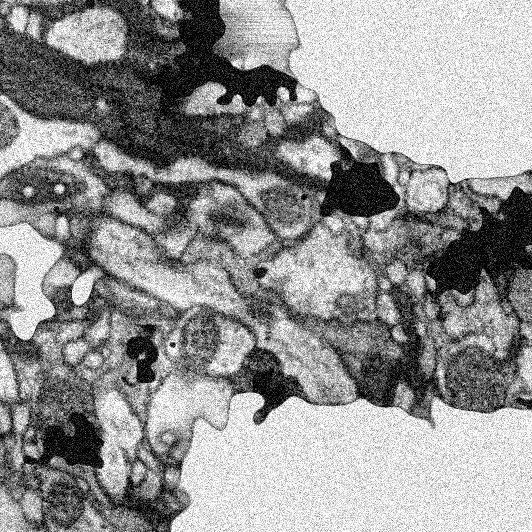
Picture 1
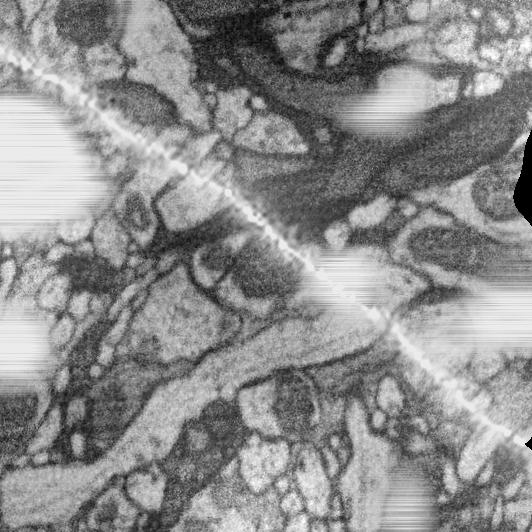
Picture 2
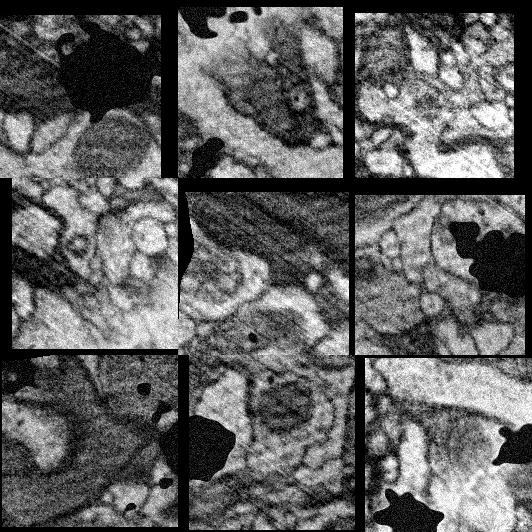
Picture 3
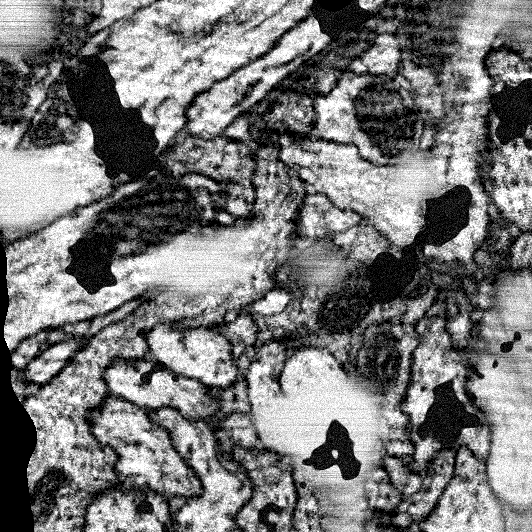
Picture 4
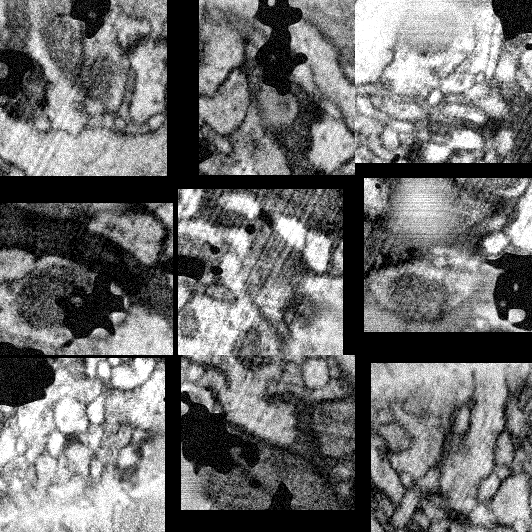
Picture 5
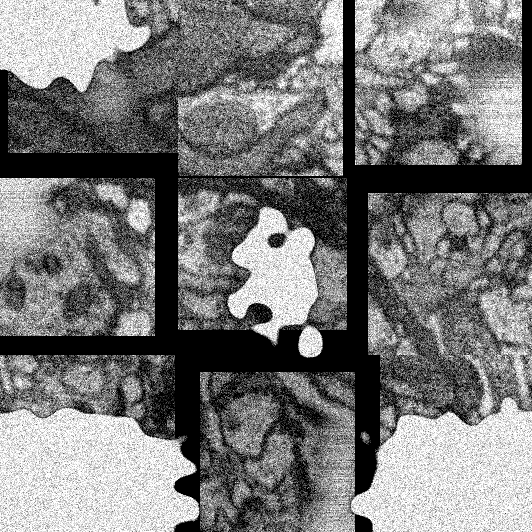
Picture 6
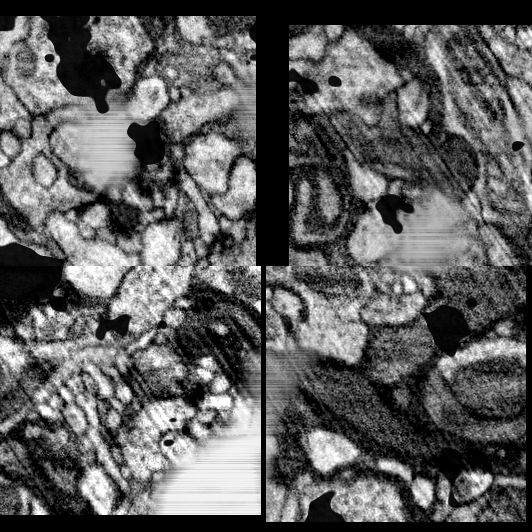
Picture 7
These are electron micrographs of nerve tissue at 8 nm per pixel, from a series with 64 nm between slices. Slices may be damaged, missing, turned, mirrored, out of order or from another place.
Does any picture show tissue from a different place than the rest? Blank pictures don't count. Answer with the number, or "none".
4

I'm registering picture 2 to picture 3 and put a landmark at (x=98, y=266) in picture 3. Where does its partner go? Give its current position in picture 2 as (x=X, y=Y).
(x=125, y=249)

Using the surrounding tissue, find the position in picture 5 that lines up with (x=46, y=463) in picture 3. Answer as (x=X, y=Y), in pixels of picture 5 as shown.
(x=381, y=217)

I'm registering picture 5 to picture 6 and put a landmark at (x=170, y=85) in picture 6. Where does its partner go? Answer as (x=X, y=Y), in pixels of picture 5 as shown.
(x=344, y=451)

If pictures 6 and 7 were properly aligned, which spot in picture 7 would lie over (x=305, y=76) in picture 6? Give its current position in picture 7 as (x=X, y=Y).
(x=46, y=326)

